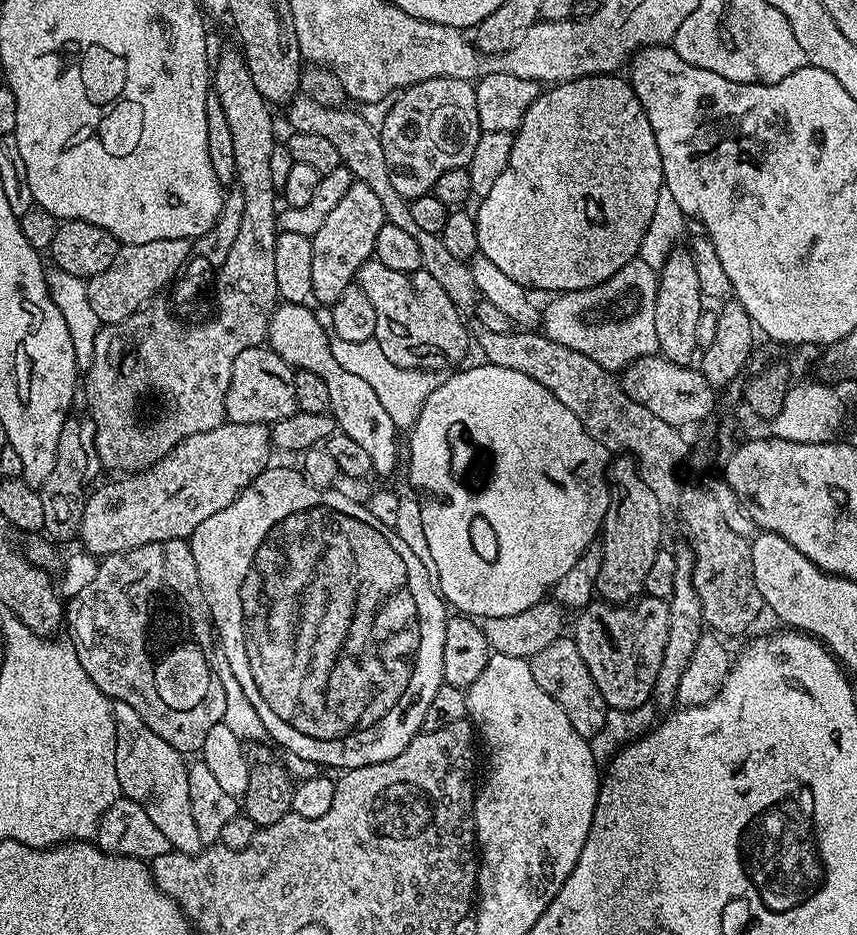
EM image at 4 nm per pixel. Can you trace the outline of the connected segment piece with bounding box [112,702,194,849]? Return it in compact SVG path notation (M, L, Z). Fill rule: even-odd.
M115 702L112 704L112 717L116 727L116 769L123 799L138 802L138 806L142 806L142 810L150 814L154 826L158 826L158 830L166 834L169 845L176 849L180 845L182 830L186 834L186 826L194 822L194 813L190 810L190 782L185 757L174 750L174 746L166 742L166 738L158 738L158 734L154 734L154 730L150 730L150 726L146 726L146 722L138 718L134 706L126 706L126 702Z

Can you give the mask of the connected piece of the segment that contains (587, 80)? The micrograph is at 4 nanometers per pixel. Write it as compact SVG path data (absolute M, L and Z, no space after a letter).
M616 74L583 76L577 80L566 80L562 84L545 87L537 100L526 110L521 125L515 130L510 162L506 170L498 174L490 194L486 194L479 201L480 209L475 209L479 255L490 258L490 262L494 262L498 270L503 270L509 278L514 278L514 282L522 286L545 294L581 292L605 284L611 276L618 274L618 270L622 270L622 266L626 266L626 262L637 259L643 236L653 217L654 206L657 205L659 188L664 185L664 175L662 158L658 154L658 142L654 142L650 118L646 118L646 110L642 110L642 102L638 102L631 83L627 79L619 80L620 78Z

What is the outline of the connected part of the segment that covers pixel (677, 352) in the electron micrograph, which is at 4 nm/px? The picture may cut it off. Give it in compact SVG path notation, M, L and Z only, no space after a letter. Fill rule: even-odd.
M684 246L677 247L658 270L656 295L651 306L654 310L654 334L658 334L659 355L675 364L691 365L698 352L698 318L706 311L706 304L700 297L700 272L696 269L696 260Z

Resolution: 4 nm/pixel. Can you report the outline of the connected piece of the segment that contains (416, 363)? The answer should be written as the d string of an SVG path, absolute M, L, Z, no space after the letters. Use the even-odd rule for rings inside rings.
M375 258L360 268L360 289L370 298L376 315L374 339L382 346L382 354L403 368L425 368L427 372L443 373L465 363L464 355L470 348L470 332L460 312L446 298L442 286L425 272L402 274L382 266Z

